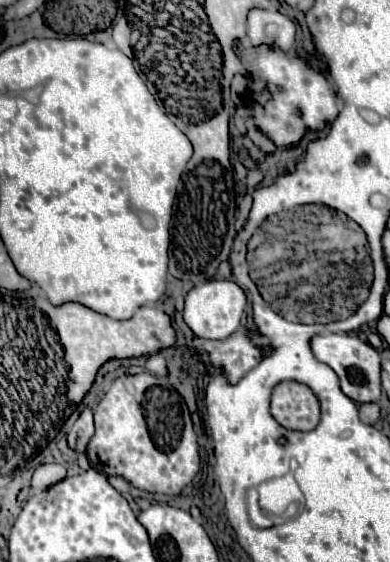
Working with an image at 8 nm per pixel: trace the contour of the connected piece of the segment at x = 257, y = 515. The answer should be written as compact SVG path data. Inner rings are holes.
M255 488L249 490L249 518L251 518L251 522L253 522L257 528L261 528L261 530L275 526L275 522L257 506L257 492L255 492Z

